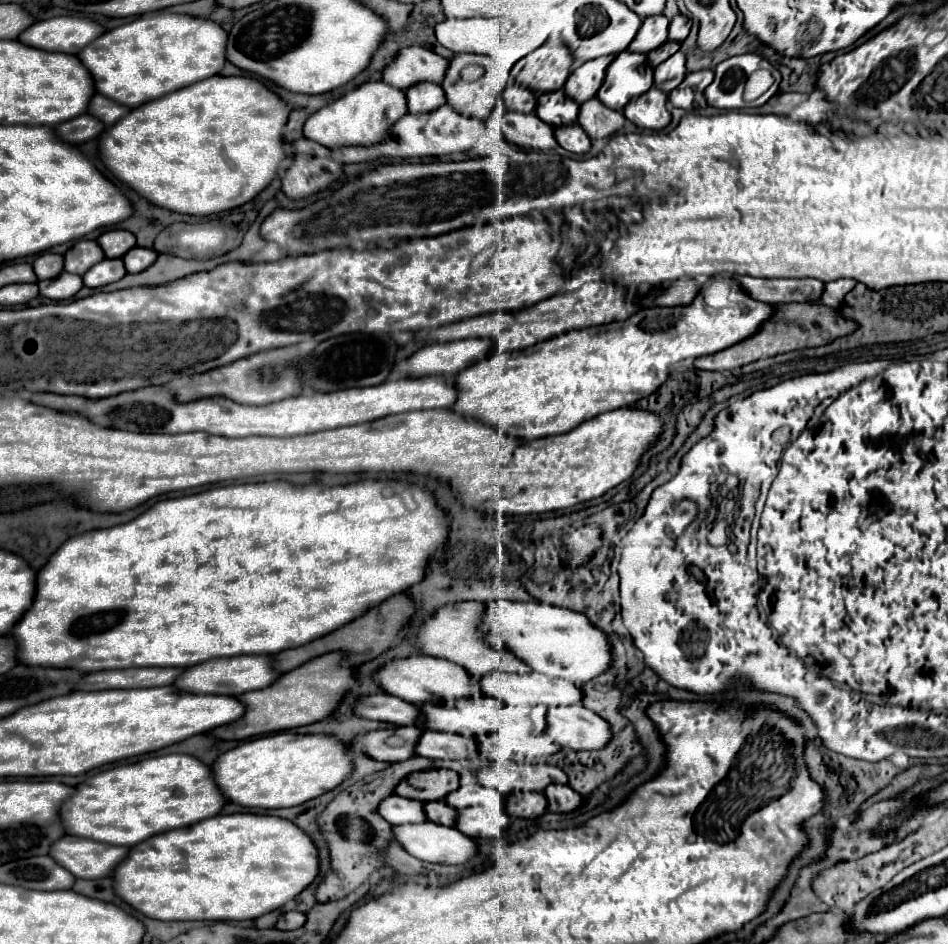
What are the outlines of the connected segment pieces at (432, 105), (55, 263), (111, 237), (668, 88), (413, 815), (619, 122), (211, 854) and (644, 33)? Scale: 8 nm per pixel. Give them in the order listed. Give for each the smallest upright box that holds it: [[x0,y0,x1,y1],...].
[[405,83,445,113],[33,253,63,279],[97,229,135,259],[655,51,687,93],[379,795,425,825],[577,97,625,139],[113,813,317,921],[627,15,669,53]]

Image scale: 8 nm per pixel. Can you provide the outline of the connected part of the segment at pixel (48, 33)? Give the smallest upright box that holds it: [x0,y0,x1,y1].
[19,17,103,55]

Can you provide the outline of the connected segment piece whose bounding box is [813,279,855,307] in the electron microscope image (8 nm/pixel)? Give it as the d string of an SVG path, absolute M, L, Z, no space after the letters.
M837 279L833 283L825 283L819 301L813 301L813 303L825 305L825 307L839 307L845 293L849 293L853 287L855 287L855 281L849 281L849 279Z

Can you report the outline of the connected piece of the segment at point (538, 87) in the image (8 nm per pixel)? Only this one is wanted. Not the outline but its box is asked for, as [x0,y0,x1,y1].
[525,37,573,93]

